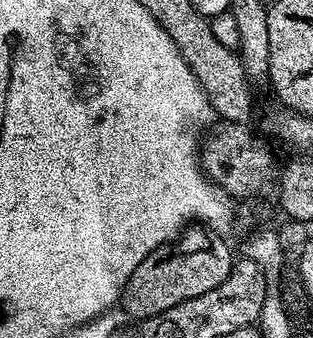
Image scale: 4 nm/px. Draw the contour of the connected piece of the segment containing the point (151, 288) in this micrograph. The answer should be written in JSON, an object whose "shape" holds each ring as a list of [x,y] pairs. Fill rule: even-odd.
{"shape":[[[188,226],[174,245],[161,246],[145,257],[145,261],[133,269],[133,277],[129,277],[123,290],[124,313],[132,315],[135,321],[152,319],[165,313],[165,309],[173,309],[173,305],[181,305],[181,301],[201,297],[201,293],[209,293],[209,289],[217,289],[217,285],[224,283],[233,266],[231,247],[223,239],[211,243],[207,234],[206,226]]]}

